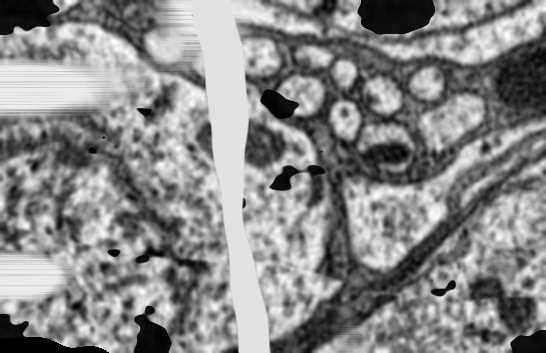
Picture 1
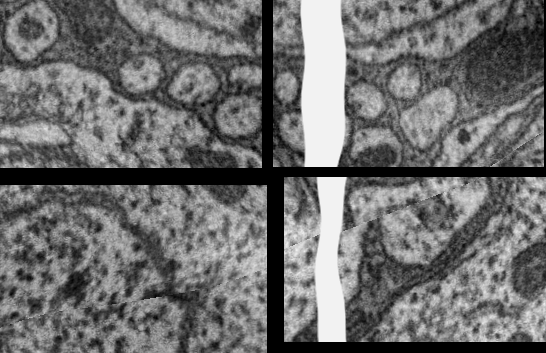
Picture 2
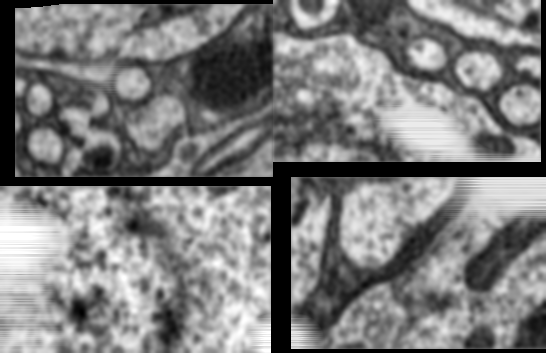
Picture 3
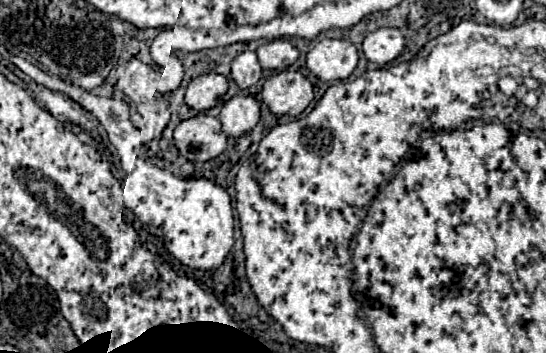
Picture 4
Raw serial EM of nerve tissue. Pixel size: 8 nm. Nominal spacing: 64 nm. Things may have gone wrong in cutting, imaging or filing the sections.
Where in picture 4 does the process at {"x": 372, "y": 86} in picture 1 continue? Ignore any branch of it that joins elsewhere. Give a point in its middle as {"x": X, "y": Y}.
{"x": 204, "y": 92}

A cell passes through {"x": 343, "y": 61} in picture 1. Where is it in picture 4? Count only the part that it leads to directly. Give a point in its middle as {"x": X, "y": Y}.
{"x": 245, "y": 71}

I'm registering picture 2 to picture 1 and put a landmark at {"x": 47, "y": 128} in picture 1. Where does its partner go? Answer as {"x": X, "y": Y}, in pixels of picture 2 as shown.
{"x": 39, "y": 192}

